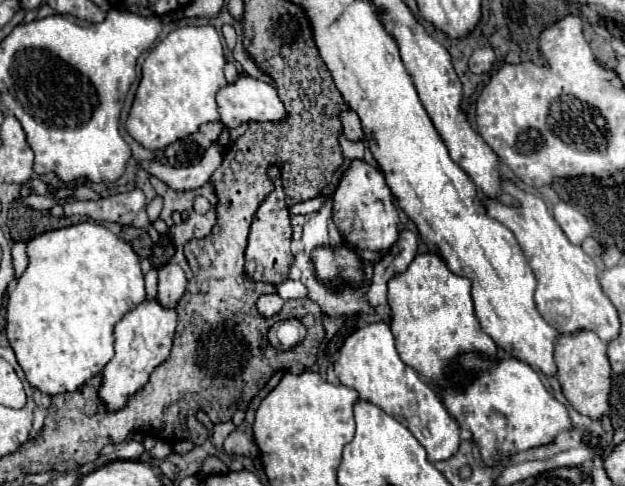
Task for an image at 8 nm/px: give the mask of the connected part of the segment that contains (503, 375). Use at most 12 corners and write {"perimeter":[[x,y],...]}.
{"perimeter":[[461,355],[443,389],[487,467],[571,429],[531,365]]}

